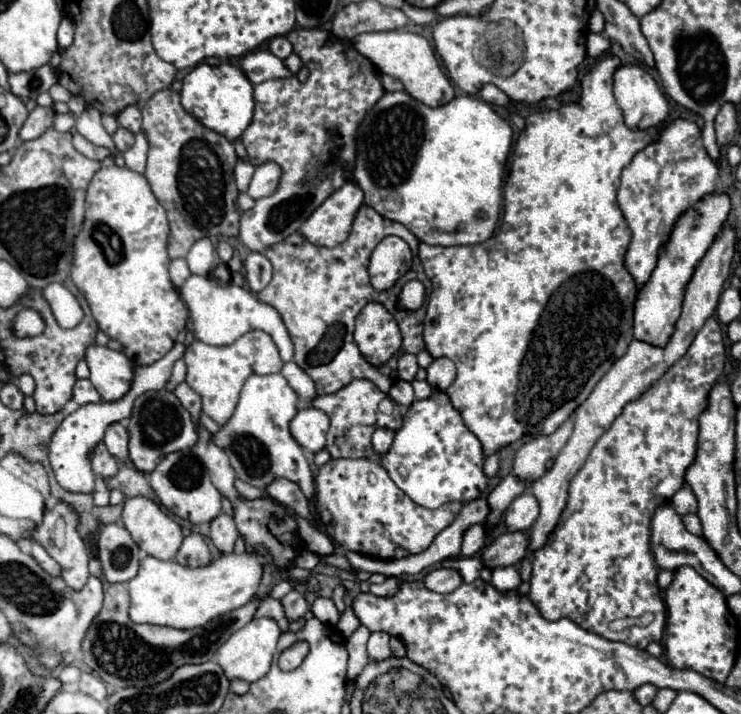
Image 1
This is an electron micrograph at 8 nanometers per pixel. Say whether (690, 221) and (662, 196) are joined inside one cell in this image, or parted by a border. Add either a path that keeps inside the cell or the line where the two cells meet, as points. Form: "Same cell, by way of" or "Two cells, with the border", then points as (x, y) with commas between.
Two cells, with the border (657, 265), (659, 254), (661, 254), (665, 244), (669, 241), (677, 220), (685, 212), (693, 209), (699, 200), (720, 191)

